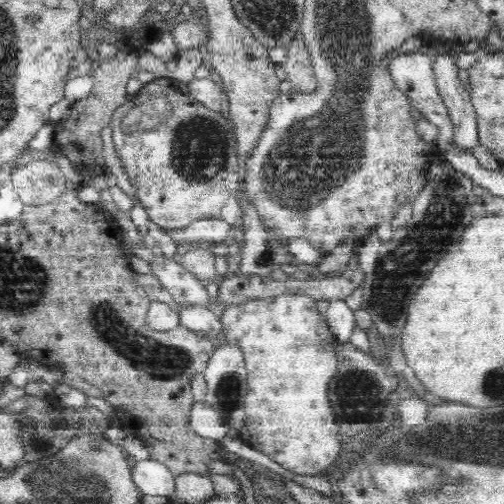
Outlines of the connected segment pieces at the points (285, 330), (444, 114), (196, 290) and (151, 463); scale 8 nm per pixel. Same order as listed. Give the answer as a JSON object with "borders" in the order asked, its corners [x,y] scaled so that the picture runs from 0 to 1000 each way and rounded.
{"borders":[[[[601,579],[556,581],[450,603],[435,617],[448,681],[478,690],[490,730],[486,837],[492,843],[492,865],[500,869],[492,881],[552,917],[560,929],[595,944],[643,938],[665,915],[681,887],[681,869],[671,877],[667,837],[750,837],[758,813],[770,802],[770,786],[790,770],[790,748],[782,746],[778,728],[750,722],[734,700],[710,692],[694,677],[675,681],[663,671],[651,653],[645,625],[627,609],[627,597]]],[[[867,97],[867,101],[859,113],[849,107],[831,107],[829,101],[790,109],[782,115],[780,127],[774,127],[772,139],[788,175],[813,196],[823,220],[837,224],[845,240],[869,252],[871,264],[861,284],[869,284],[869,296],[877,296],[877,308],[883,308],[887,294],[899,282],[899,242],[895,242],[891,218],[869,183],[871,175],[861,151],[861,119],[869,119],[869,111],[877,111],[877,99]]],[[[310,498],[304,520],[296,524],[302,544],[315,554],[321,571],[333,575],[341,591],[363,611],[417,607],[417,587],[401,563],[401,554],[369,536],[353,516],[327,510]]],[[[306,911],[260,915],[260,948],[278,982],[337,988],[347,944],[335,929]]]]}

